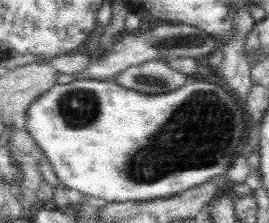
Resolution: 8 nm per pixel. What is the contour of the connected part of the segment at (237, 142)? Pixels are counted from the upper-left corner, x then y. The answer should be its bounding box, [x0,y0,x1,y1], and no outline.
[24,79,248,203]

